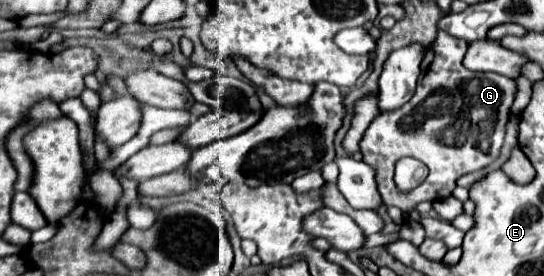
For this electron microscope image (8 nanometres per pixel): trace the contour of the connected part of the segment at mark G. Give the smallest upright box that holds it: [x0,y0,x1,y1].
[359,30,517,211]

